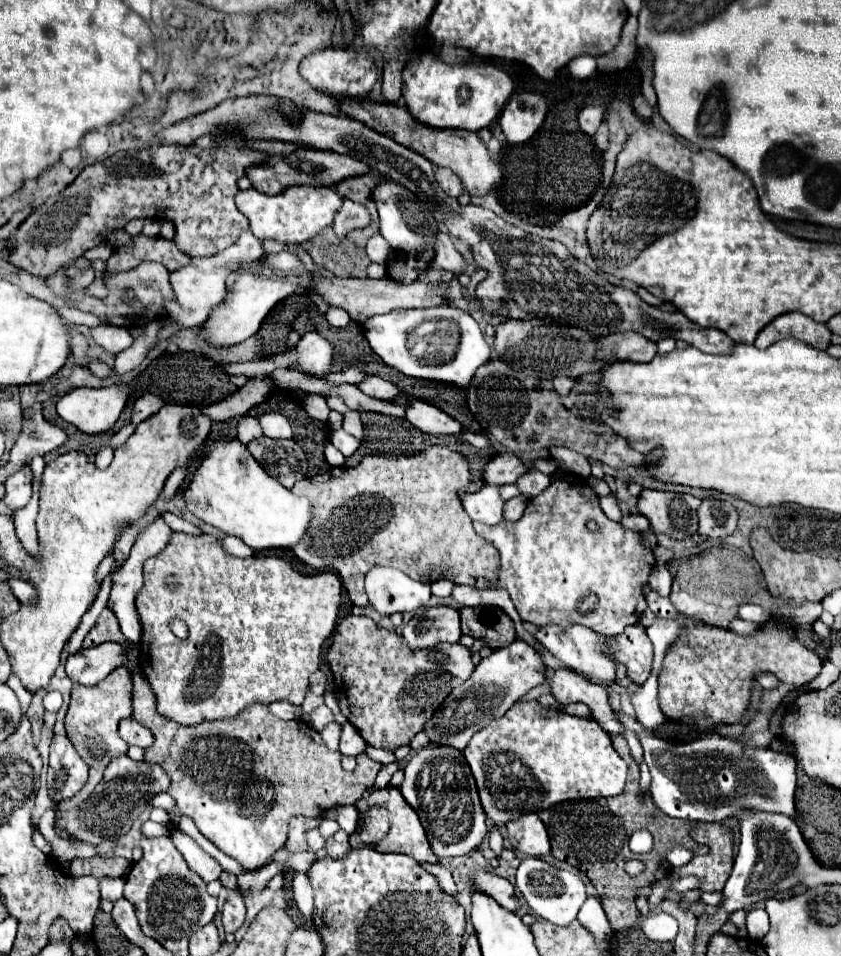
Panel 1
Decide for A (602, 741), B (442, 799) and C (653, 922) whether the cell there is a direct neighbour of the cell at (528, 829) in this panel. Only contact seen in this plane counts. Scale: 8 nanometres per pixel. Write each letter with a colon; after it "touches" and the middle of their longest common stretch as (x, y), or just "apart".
A: touches (522, 816)
B: apart
C: apart

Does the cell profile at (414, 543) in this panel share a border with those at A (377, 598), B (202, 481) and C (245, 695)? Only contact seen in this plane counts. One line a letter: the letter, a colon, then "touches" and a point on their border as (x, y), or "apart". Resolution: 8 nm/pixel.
A: touches (394, 568)
B: touches (312, 512)
C: touches (335, 573)

